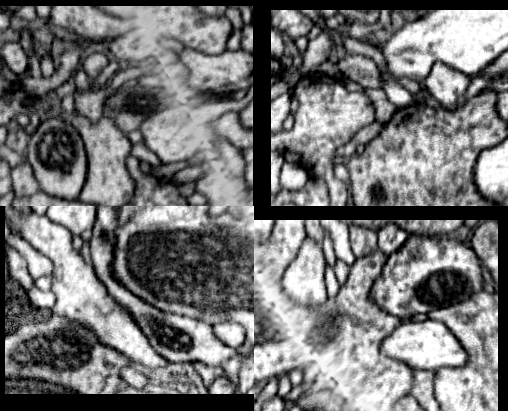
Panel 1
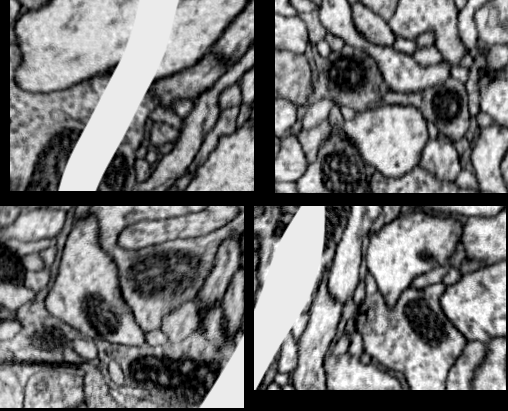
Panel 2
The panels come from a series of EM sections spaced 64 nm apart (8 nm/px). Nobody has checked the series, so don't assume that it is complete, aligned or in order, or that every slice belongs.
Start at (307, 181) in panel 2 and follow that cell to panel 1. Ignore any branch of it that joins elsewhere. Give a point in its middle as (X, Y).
(56, 152)

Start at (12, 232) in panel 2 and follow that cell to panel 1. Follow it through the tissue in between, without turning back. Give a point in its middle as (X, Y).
(78, 213)

